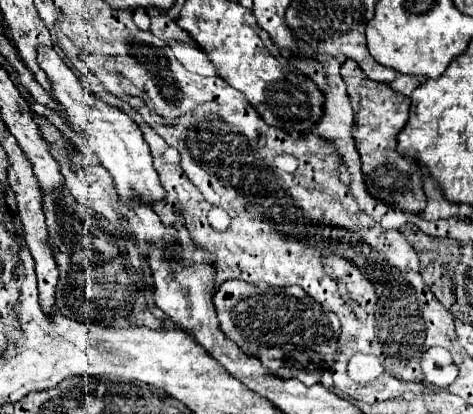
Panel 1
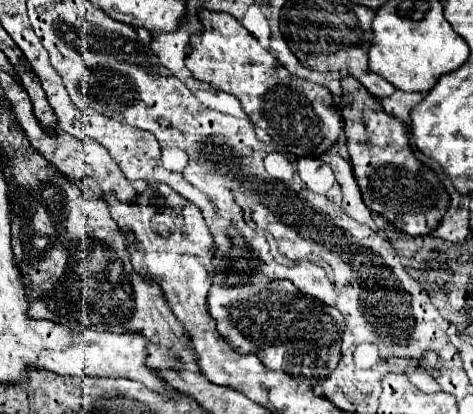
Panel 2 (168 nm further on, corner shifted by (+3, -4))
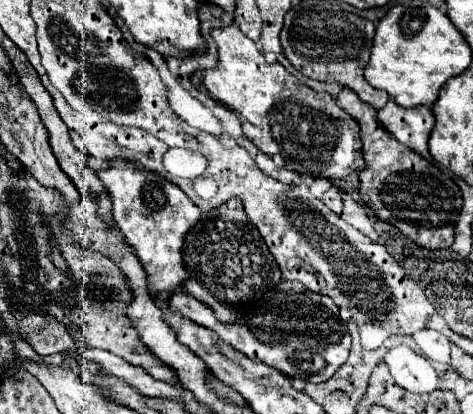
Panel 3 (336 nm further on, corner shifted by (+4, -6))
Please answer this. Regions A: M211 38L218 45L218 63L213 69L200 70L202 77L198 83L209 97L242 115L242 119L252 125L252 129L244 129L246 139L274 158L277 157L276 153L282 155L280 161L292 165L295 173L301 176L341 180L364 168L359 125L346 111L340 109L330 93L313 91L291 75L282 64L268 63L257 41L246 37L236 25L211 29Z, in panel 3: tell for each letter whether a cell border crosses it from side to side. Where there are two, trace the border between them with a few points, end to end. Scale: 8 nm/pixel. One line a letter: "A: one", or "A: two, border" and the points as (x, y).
A: one

